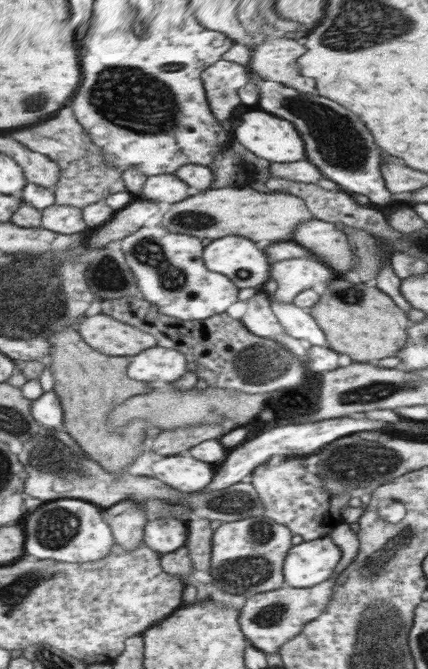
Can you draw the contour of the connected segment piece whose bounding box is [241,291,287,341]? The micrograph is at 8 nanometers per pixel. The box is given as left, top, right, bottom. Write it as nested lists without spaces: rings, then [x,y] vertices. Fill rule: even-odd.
[[[259,291],[247,300],[246,312],[241,321],[249,332],[261,338],[278,341],[278,336],[287,335],[271,309],[271,300],[265,291]]]

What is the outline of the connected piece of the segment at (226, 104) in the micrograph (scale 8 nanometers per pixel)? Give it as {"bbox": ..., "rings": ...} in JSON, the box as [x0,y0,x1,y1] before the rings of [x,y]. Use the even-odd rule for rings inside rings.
{"bbox":[201,59,250,130],"rings":[[[222,59],[206,68],[201,79],[206,80],[205,89],[210,108],[214,108],[214,116],[218,116],[218,122],[226,124],[226,130],[230,130],[232,114],[242,104],[238,89],[250,82],[250,69],[243,64]]]}

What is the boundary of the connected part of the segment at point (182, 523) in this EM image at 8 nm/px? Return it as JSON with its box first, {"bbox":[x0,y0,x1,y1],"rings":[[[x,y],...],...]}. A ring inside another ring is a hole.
{"bbox":[145,517,190,555],"rings":[[[162,517],[149,521],[145,541],[165,555],[186,547],[190,536],[189,521],[178,517]]]}

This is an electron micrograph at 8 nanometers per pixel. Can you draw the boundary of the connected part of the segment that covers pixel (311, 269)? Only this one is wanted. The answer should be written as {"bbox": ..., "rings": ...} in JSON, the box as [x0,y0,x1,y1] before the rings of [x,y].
{"bbox":[271,258,336,304],"rings":[[[292,258],[275,263],[271,278],[278,286],[272,294],[273,298],[287,304],[293,302],[302,291],[314,288],[318,282],[328,285],[336,279],[328,266],[308,258]]]}

